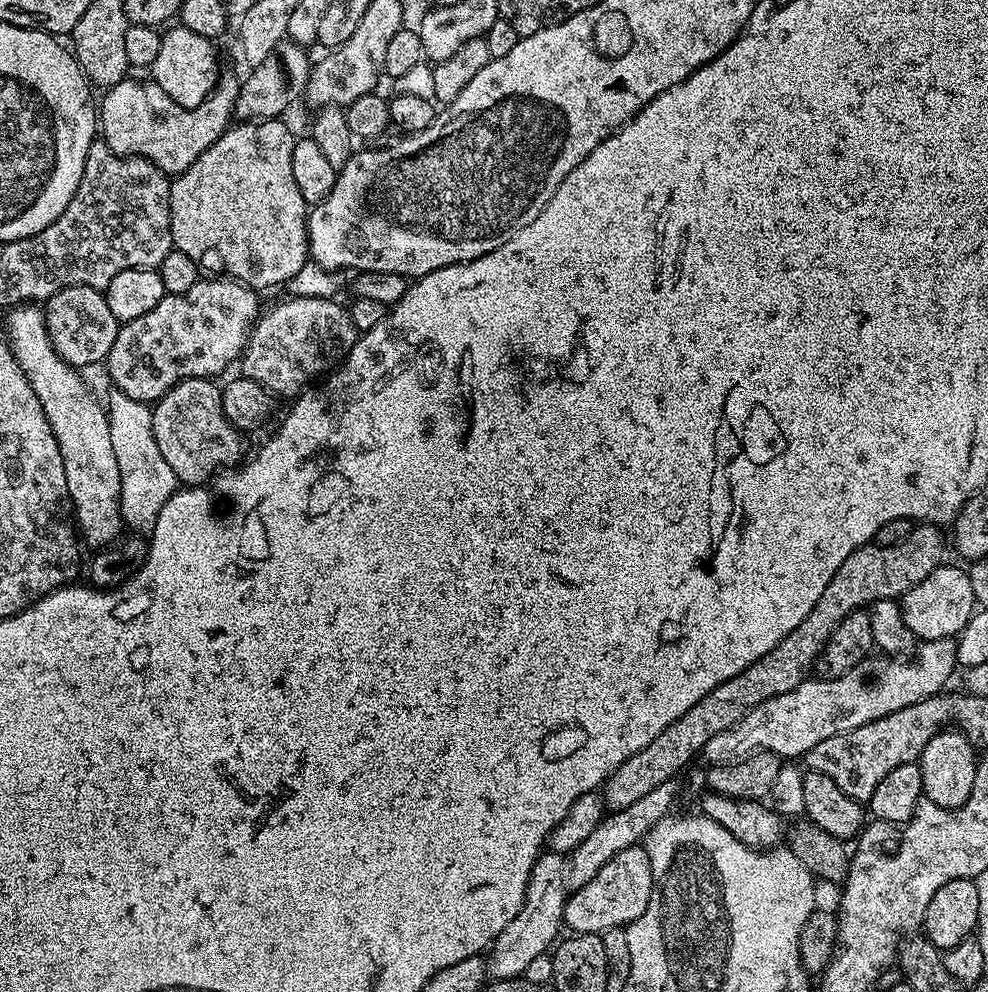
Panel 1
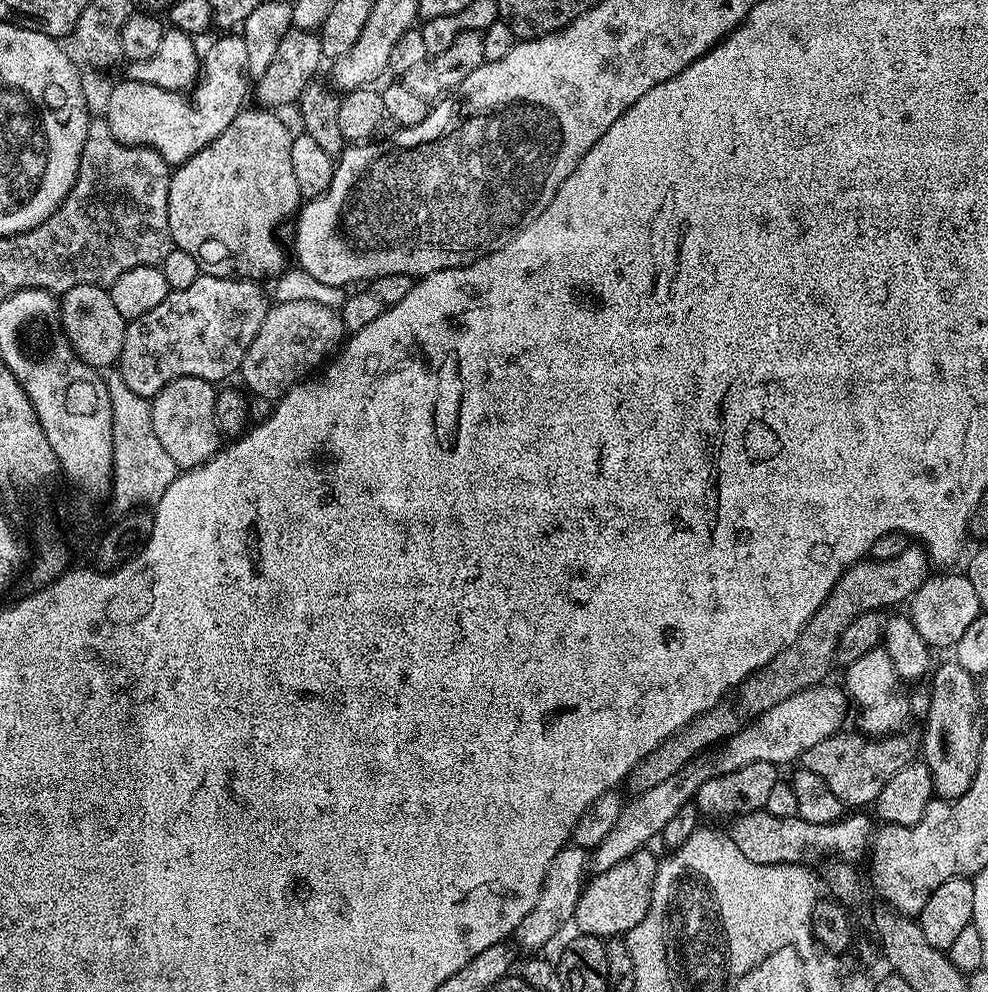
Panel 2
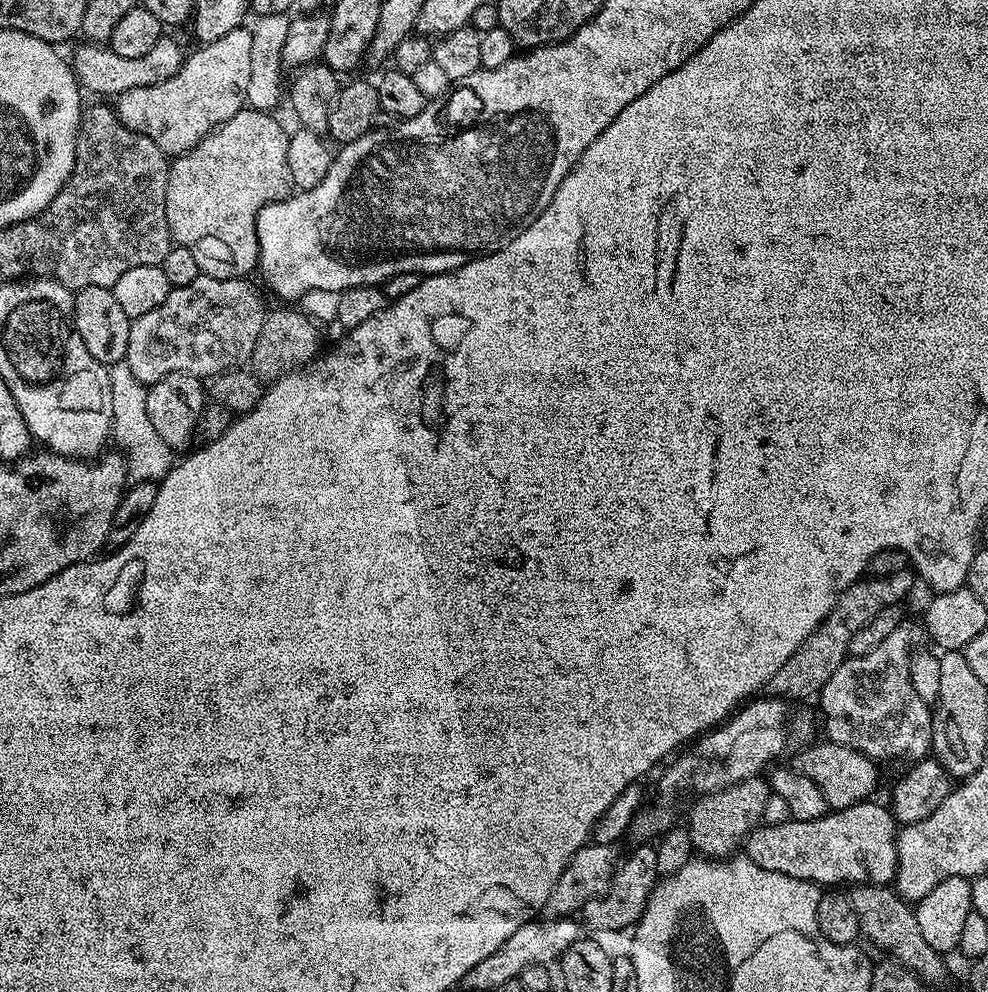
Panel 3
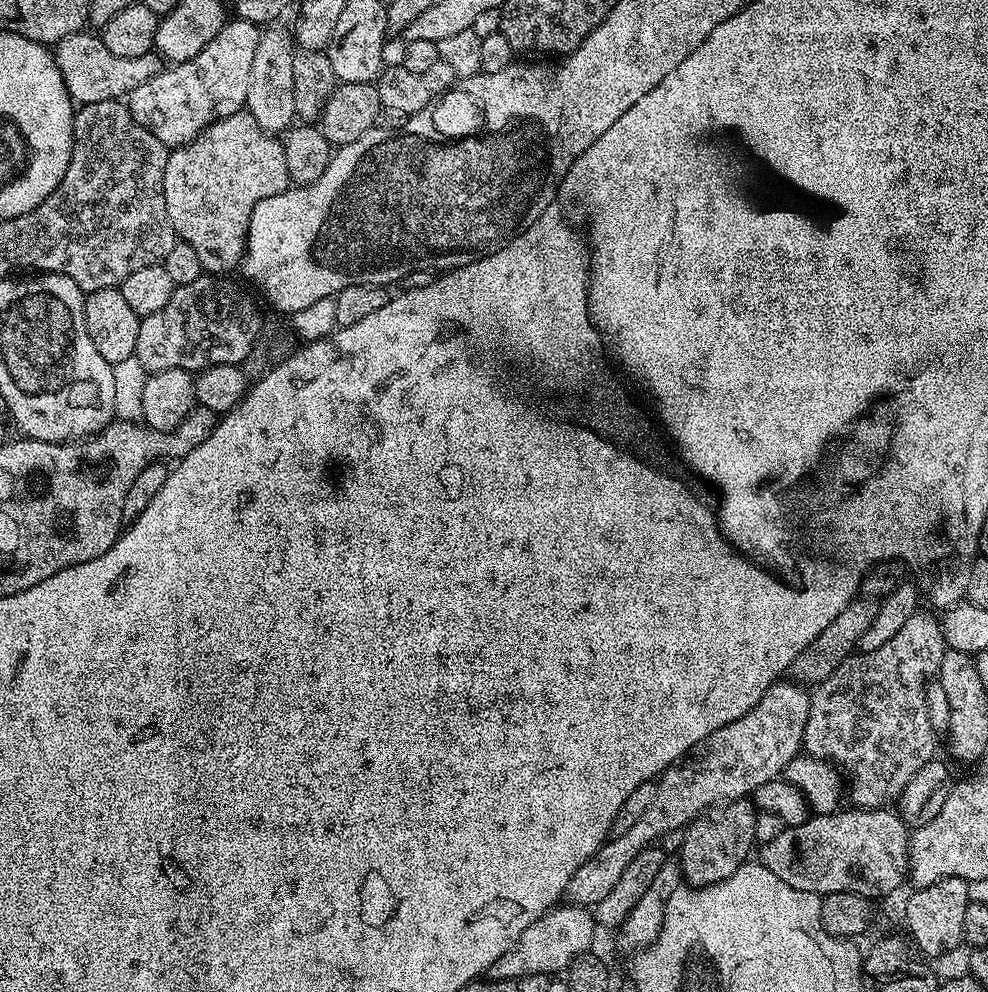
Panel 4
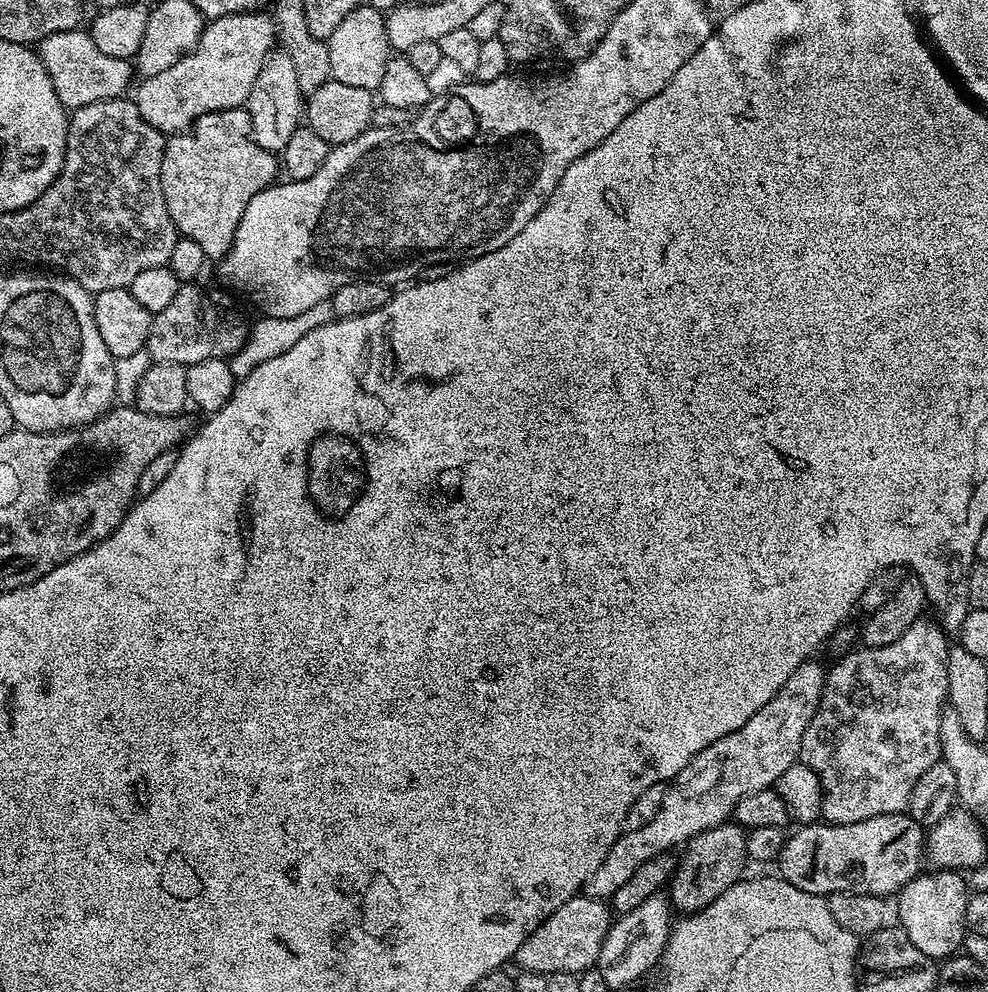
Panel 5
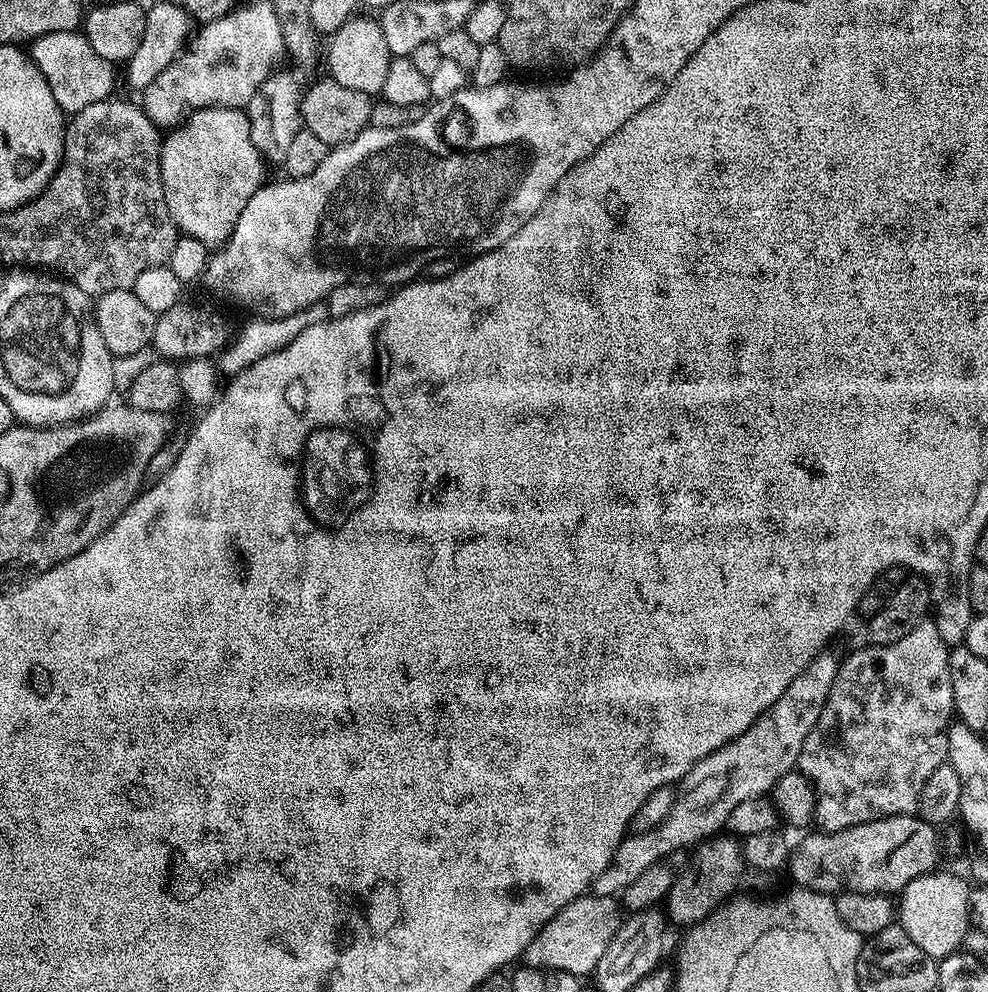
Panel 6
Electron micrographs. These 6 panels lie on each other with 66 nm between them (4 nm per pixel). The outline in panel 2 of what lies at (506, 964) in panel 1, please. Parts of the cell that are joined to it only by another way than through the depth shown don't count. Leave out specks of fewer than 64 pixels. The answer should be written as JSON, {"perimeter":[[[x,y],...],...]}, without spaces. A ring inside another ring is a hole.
{"perimeter":[[[569,846],[557,854],[554,862],[550,862],[550,870],[546,874],[542,894],[538,896],[534,910],[530,910],[526,918],[522,918],[514,933],[515,943],[520,943],[525,948],[525,953],[536,954],[544,950],[540,948],[546,947],[567,924],[569,927],[573,923],[572,915],[578,906],[578,898],[584,892],[584,871],[589,871],[589,859],[589,853],[585,849]]]}

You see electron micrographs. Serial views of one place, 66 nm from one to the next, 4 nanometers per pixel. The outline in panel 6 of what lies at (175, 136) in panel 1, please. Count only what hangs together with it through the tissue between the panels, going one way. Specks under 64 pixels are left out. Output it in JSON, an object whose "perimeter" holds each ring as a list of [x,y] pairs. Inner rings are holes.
{"perimeter":[[[241,3],[216,20],[209,20],[203,25],[200,33],[189,39],[183,53],[176,57],[176,61],[149,88],[143,89],[142,107],[148,116],[158,126],[175,126],[189,114],[200,108],[238,108],[243,109],[250,102],[250,98],[266,82],[266,78],[273,75],[276,63],[286,56],[282,26],[274,14],[259,16],[250,5]]]}

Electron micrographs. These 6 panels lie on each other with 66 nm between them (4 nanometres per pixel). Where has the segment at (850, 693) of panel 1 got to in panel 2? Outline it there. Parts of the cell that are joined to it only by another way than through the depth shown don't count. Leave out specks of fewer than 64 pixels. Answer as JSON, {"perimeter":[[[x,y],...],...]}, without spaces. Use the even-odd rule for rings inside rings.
{"perimeter":[[[825,682],[815,688],[807,688],[778,706],[770,706],[761,716],[755,717],[747,726],[740,729],[735,736],[723,741],[715,749],[716,768],[732,768],[738,770],[755,760],[770,762],[783,766],[793,760],[799,761],[800,755],[810,746],[822,742],[822,738],[830,738],[841,731],[844,715],[850,709],[850,701],[843,687],[831,688],[831,683]]]}

